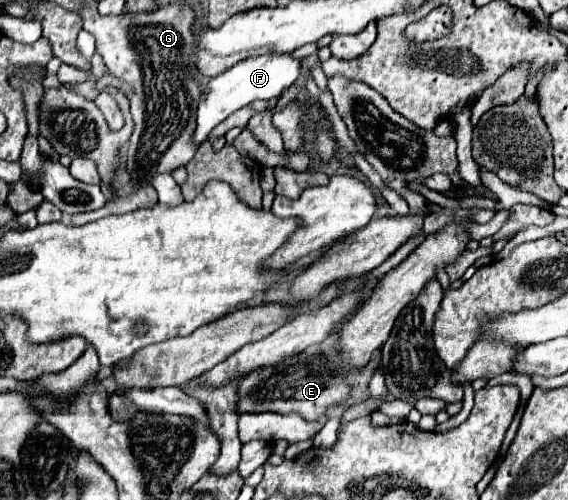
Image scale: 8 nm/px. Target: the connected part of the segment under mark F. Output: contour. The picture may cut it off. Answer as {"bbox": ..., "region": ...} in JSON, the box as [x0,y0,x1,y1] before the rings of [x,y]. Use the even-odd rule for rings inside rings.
{"bbox":[195,53,301,143],"region":[[[269,53],[269,55],[259,55],[259,57],[249,57],[245,61],[239,61],[237,65],[233,65],[225,73],[213,77],[207,83],[207,91],[199,103],[195,141],[203,143],[209,135],[209,131],[215,125],[219,125],[235,109],[241,109],[255,99],[269,101],[269,99],[279,97],[289,85],[295,83],[299,73],[301,73],[301,59],[295,59],[291,53]]]}

